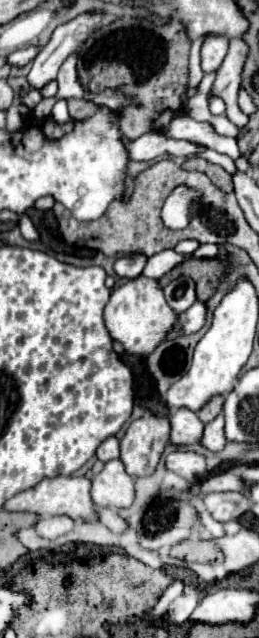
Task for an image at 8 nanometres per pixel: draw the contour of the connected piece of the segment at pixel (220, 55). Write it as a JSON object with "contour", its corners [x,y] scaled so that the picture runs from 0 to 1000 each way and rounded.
{"contour":[[[803,52],[780,67],[780,80],[772,80],[780,111],[788,114],[842,111],[873,83],[880,83],[880,58],[842,55],[842,52]]]}

